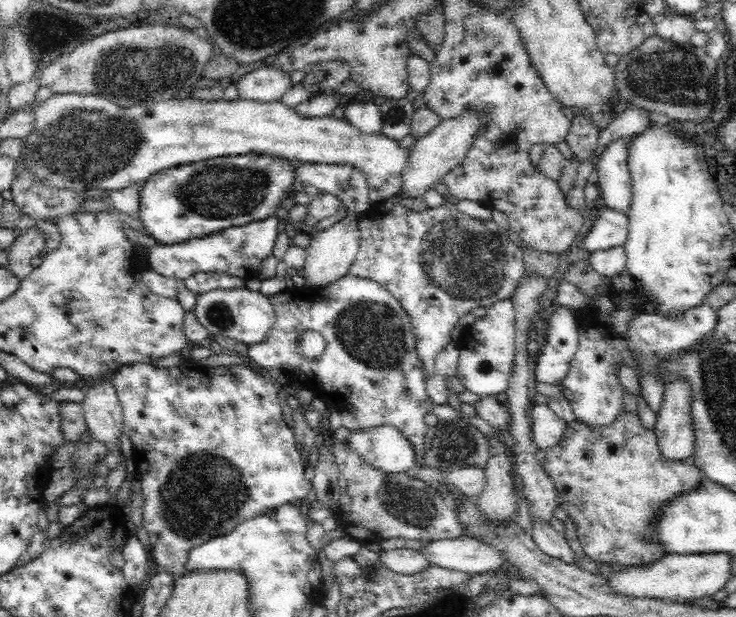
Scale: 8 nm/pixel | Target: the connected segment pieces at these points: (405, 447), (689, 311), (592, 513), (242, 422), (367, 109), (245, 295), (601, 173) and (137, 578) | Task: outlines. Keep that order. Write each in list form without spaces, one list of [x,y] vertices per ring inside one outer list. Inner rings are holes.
[[[391,426],[352,433],[349,444],[370,466],[386,474],[408,472],[415,464],[415,452],[405,436]]]
[[[702,303],[698,306],[685,308],[684,312],[676,312],[676,314],[663,314],[660,312],[654,314],[642,314],[635,318],[630,328],[630,345],[638,352],[638,358],[641,358],[641,393],[650,406],[651,410],[657,415],[662,407],[665,396],[665,388],[662,383],[653,376],[654,366],[656,366],[662,355],[668,354],[670,351],[680,349],[690,349],[694,344],[698,344],[702,340],[714,335],[718,323],[719,309],[714,305]]]
[[[636,412],[620,414],[620,418],[605,429],[591,429],[576,420],[569,422],[562,440],[556,446],[540,452],[539,459],[554,481],[559,506],[566,510],[569,520],[576,524],[577,537],[585,554],[599,564],[617,564],[622,567],[650,565],[666,556],[658,532],[662,508],[698,490],[704,475],[690,462],[678,464],[662,458],[654,430],[646,429]]]
[[[200,362],[196,366],[183,368],[158,368],[150,364],[137,364],[123,366],[115,375],[110,377],[112,387],[116,391],[118,401],[123,410],[124,428],[126,435],[133,444],[132,458],[136,465],[136,478],[142,492],[142,528],[146,530],[152,547],[152,554],[156,563],[174,573],[174,577],[182,575],[183,566],[187,561],[190,549],[194,546],[215,539],[234,531],[236,526],[268,514],[279,506],[285,504],[305,504],[306,496],[312,490],[312,483],[304,476],[306,461],[302,459],[300,451],[296,448],[292,427],[286,425],[282,416],[285,390],[275,383],[266,380],[262,375],[256,374],[254,369],[244,365],[218,365],[216,363]]]
[[[357,102],[348,103],[338,113],[352,126],[364,131],[364,133],[380,133],[382,128],[382,113],[375,103]]]
[[[246,288],[232,291],[218,290],[198,296],[193,314],[208,330],[209,335],[214,335],[217,339],[233,339],[246,345],[266,342],[276,321],[271,300],[261,292],[253,292]]]
[[[625,139],[612,142],[596,159],[598,186],[605,208],[628,217],[632,206],[631,174],[627,167]]]
[[[129,535],[121,548],[125,560],[122,572],[124,578],[135,587],[146,576],[148,570],[148,554],[136,536]]]

